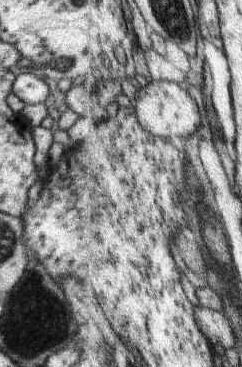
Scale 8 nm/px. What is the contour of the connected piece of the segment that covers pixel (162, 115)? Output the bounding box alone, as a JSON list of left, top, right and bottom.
[134,80,203,141]

